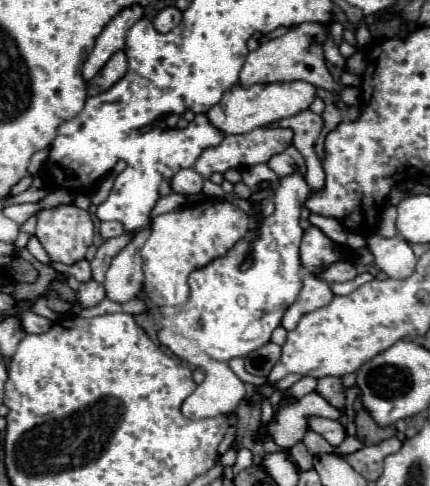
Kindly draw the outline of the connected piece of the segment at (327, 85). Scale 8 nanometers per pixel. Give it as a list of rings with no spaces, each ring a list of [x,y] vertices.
[[[302,23],[294,29],[288,29],[286,35],[270,39],[262,43],[258,49],[250,51],[246,57],[246,63],[240,71],[238,85],[250,87],[250,85],[264,85],[264,83],[288,83],[288,81],[308,81],[314,87],[322,87],[328,91],[334,91],[340,95],[340,99],[346,105],[360,105],[360,91],[354,87],[342,87],[336,85],[332,75],[326,69],[326,61],[322,55],[322,45],[326,39],[326,29],[320,23]]]

